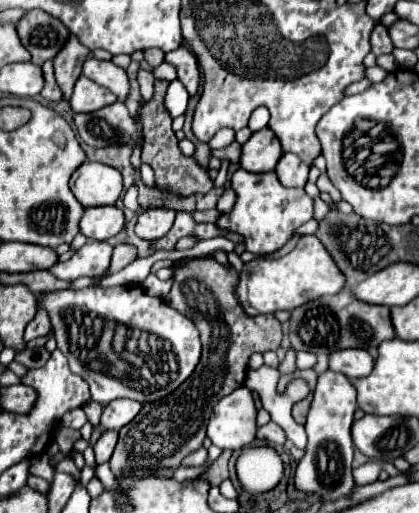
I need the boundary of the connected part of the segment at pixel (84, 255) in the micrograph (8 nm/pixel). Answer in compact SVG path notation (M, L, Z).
M87 241L73 257L65 263L51 267L51 273L65 281L75 281L77 277L99 277L109 269L113 245L107 241Z

